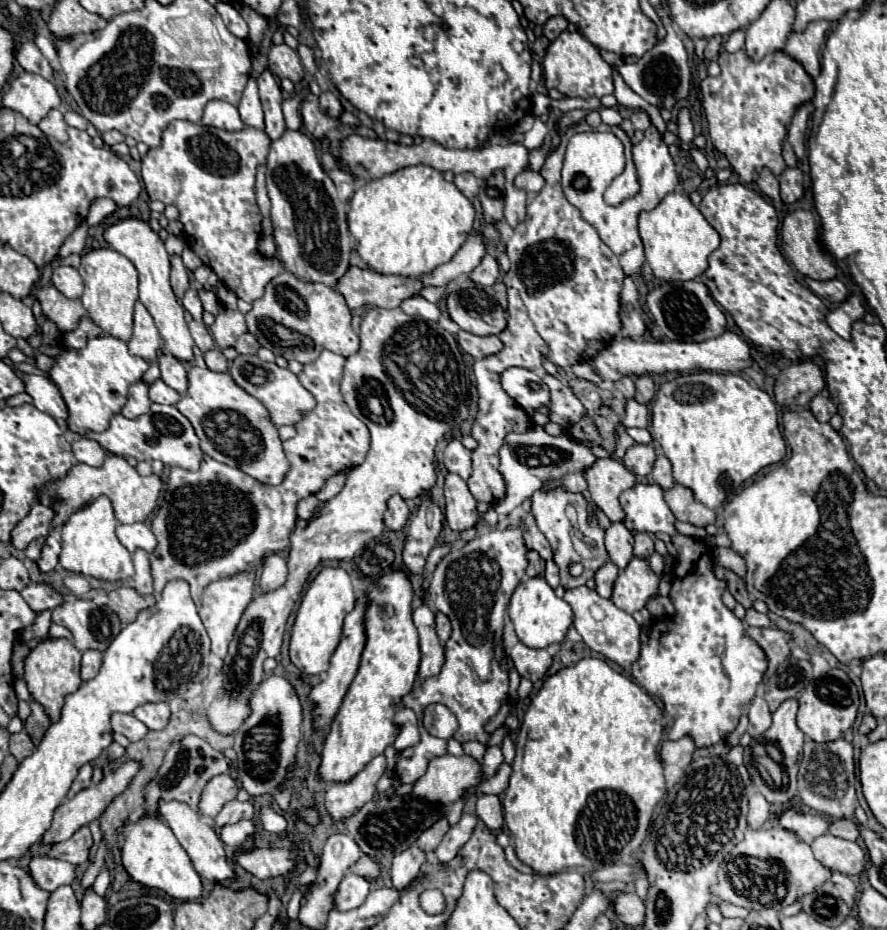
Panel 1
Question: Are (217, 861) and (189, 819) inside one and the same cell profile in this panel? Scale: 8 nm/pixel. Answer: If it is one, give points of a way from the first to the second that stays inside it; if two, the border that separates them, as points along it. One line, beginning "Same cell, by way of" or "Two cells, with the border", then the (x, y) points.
Same cell, by way of (212, 865), (200, 843)

